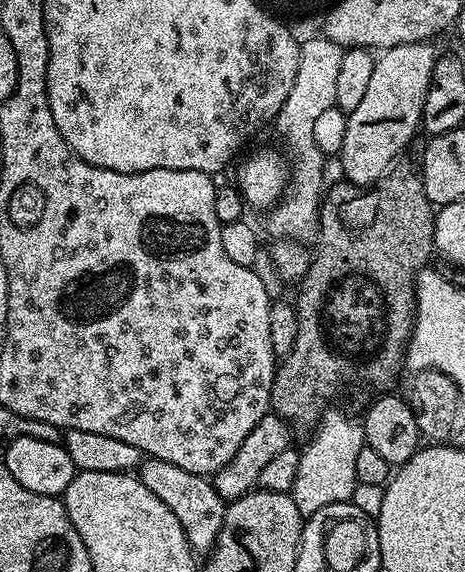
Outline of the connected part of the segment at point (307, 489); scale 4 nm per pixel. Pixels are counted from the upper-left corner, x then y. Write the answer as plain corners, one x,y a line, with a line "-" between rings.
337,415
328,418
323,433
315,441
302,446
297,463
296,478
290,490
293,503
297,503
297,511
305,519
311,517
321,507
329,507
333,503
350,501
356,487
355,464
357,451
365,444
363,430
353,429
346,422
339,421

